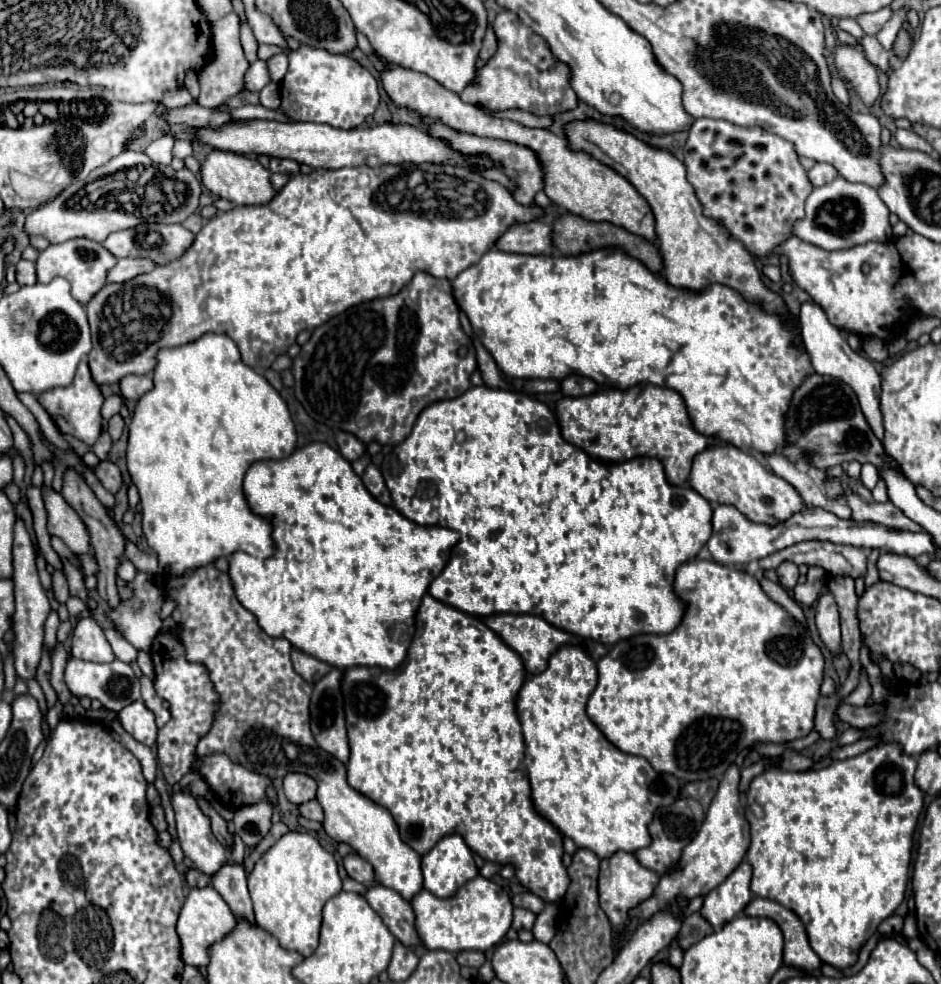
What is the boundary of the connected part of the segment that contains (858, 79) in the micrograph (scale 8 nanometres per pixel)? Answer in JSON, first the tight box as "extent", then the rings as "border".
{"extent":[835,45,881,105],"border":[[[853,45],[837,47],[835,65],[839,69],[839,75],[853,83],[853,87],[857,89],[865,105],[871,105],[879,99],[881,93],[879,93],[879,83],[877,83],[877,71],[867,61],[861,47],[853,47]]]}

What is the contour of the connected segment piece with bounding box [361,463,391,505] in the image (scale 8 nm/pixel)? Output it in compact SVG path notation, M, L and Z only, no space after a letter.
M369 463L369 465L365 467L365 471L363 471L361 479L363 479L365 487L369 489L369 493L371 493L377 501L381 501L383 505L391 505L389 489L387 489L387 485L385 485L383 477L381 477L381 471L379 471L373 463Z

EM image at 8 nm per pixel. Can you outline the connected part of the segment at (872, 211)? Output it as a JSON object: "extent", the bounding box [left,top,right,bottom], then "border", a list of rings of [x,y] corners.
{"extent":[793,177,891,251],"border":[[[837,177],[835,181],[815,187],[811,195],[805,201],[805,217],[797,219],[793,223],[793,233],[825,251],[841,251],[851,249],[869,241],[877,243],[889,243],[891,223],[889,223],[889,209],[877,195],[877,191],[863,183],[851,183],[843,177]]]}

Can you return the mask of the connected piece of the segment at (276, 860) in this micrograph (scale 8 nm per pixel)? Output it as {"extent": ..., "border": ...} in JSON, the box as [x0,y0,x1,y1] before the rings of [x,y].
{"extent":[249,831,341,957],"border":[[[291,831],[283,835],[249,875],[249,893],[253,899],[257,925],[273,935],[281,947],[297,951],[303,957],[315,953],[319,945],[323,905],[341,891],[337,863],[319,841],[307,833]]]}

